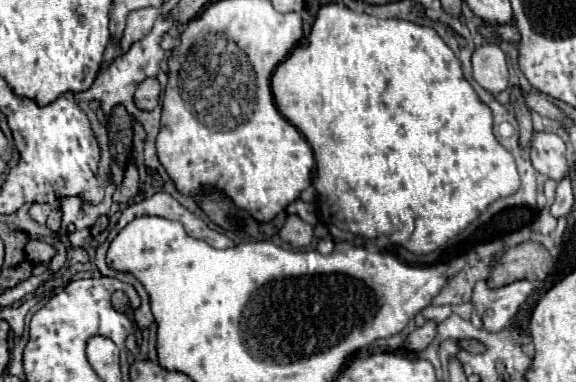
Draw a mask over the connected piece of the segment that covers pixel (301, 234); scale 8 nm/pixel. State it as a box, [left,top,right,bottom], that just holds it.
[280,215,312,249]

